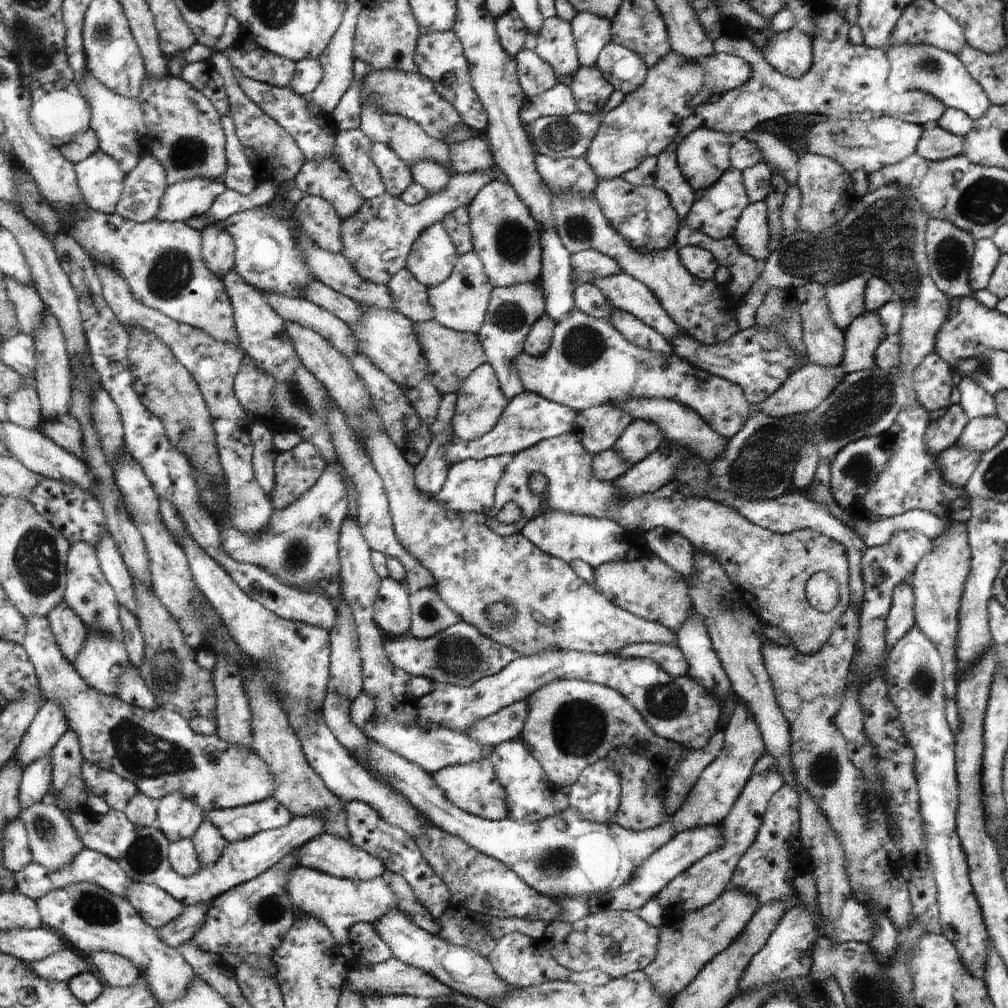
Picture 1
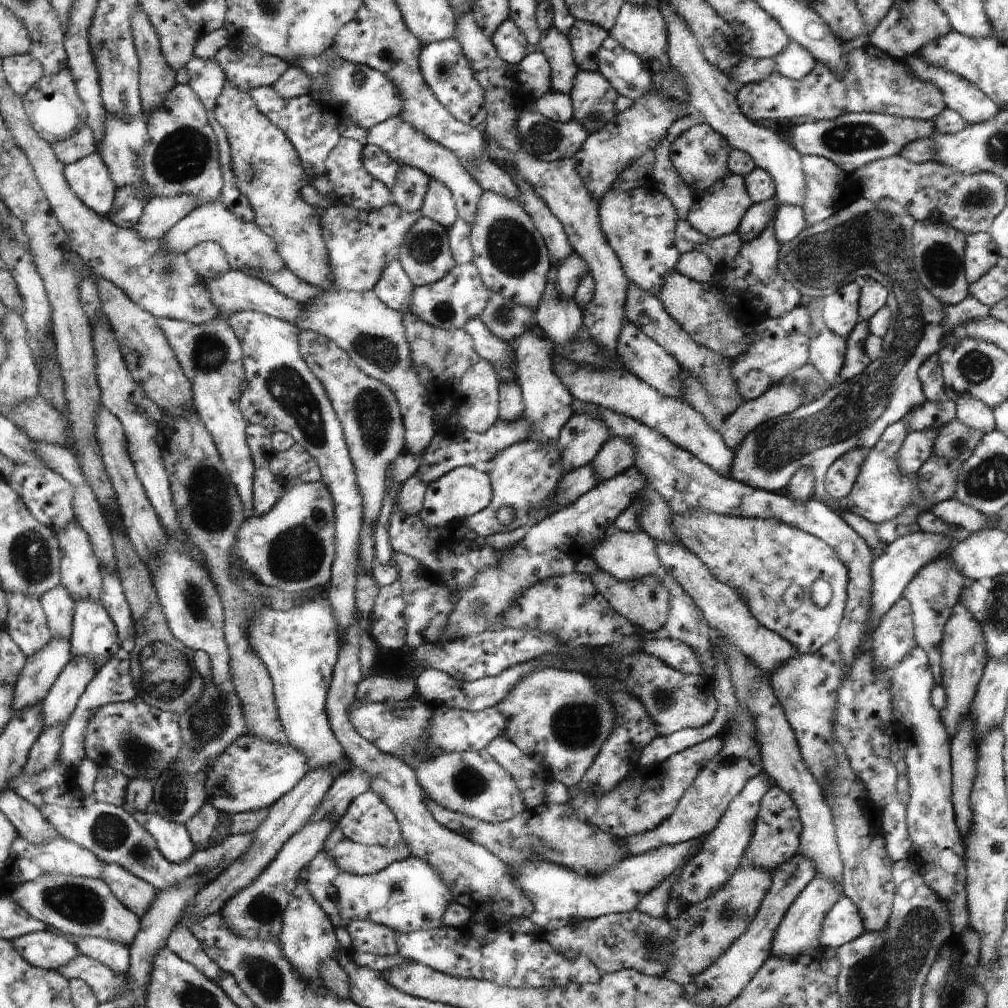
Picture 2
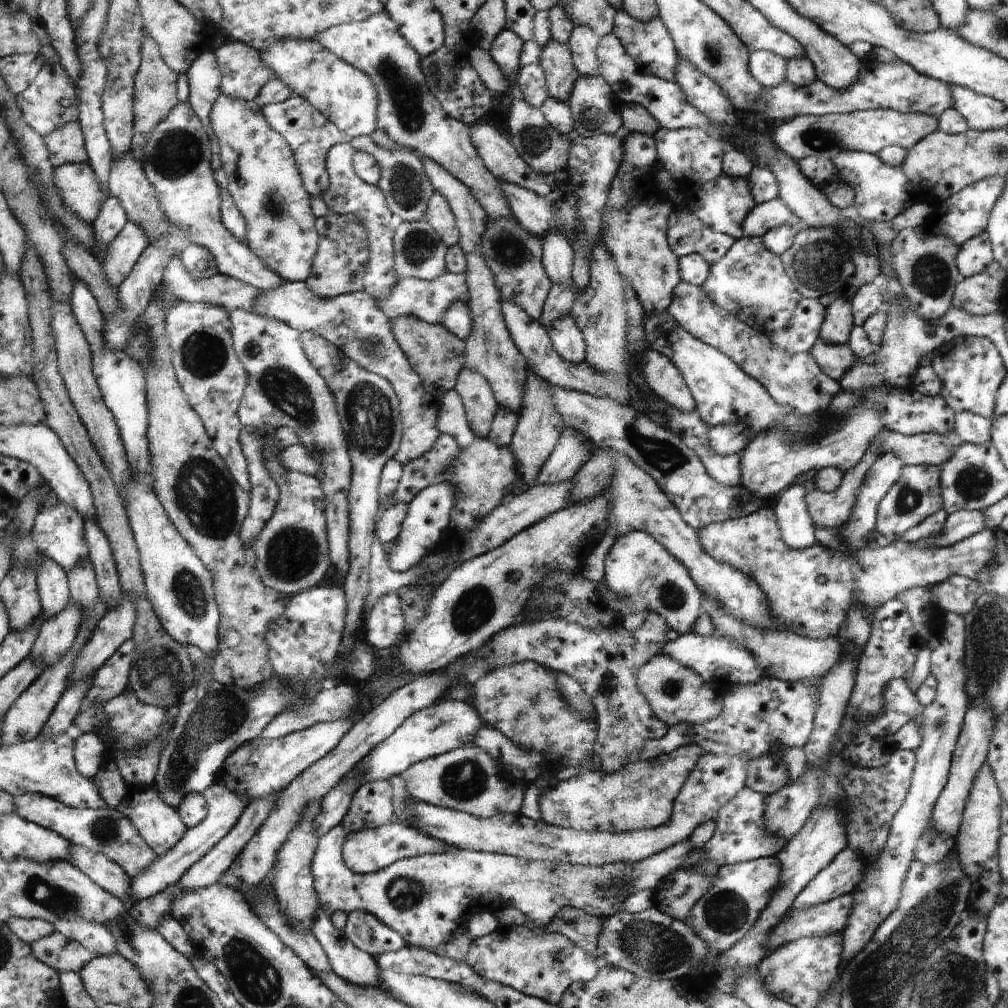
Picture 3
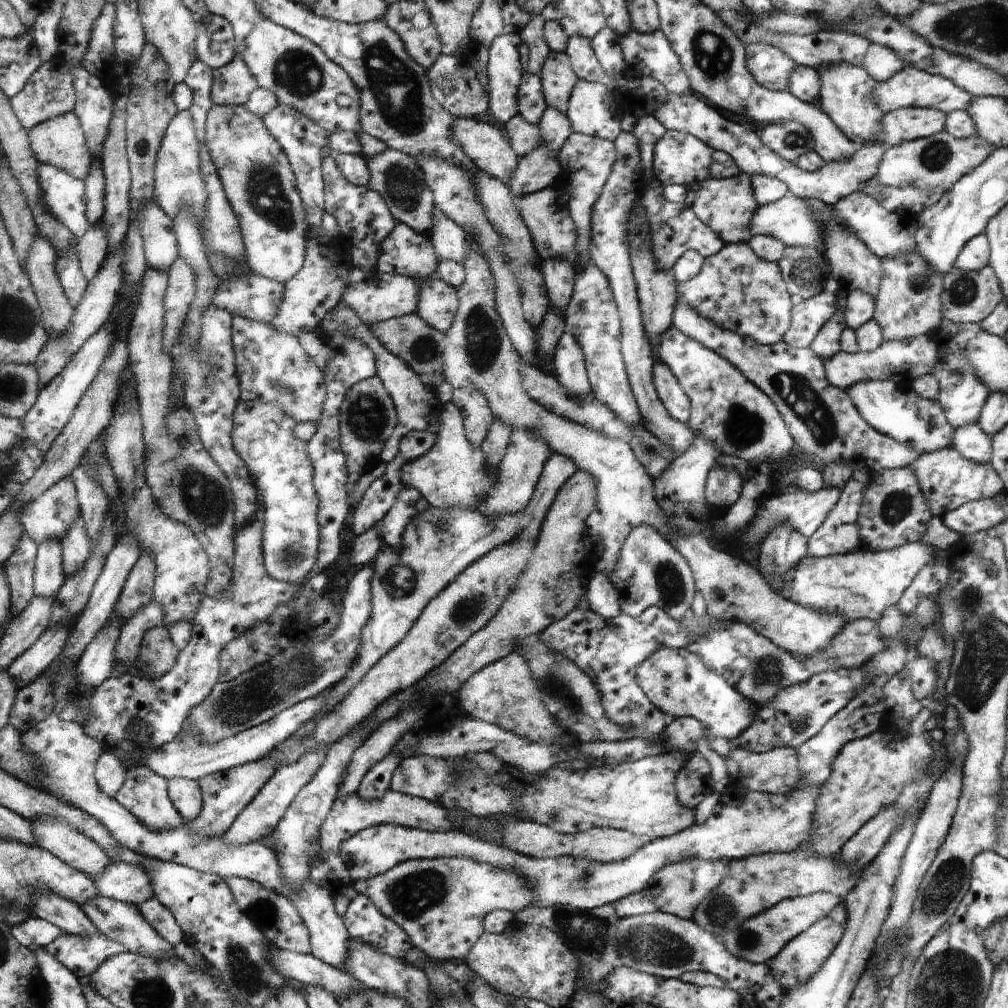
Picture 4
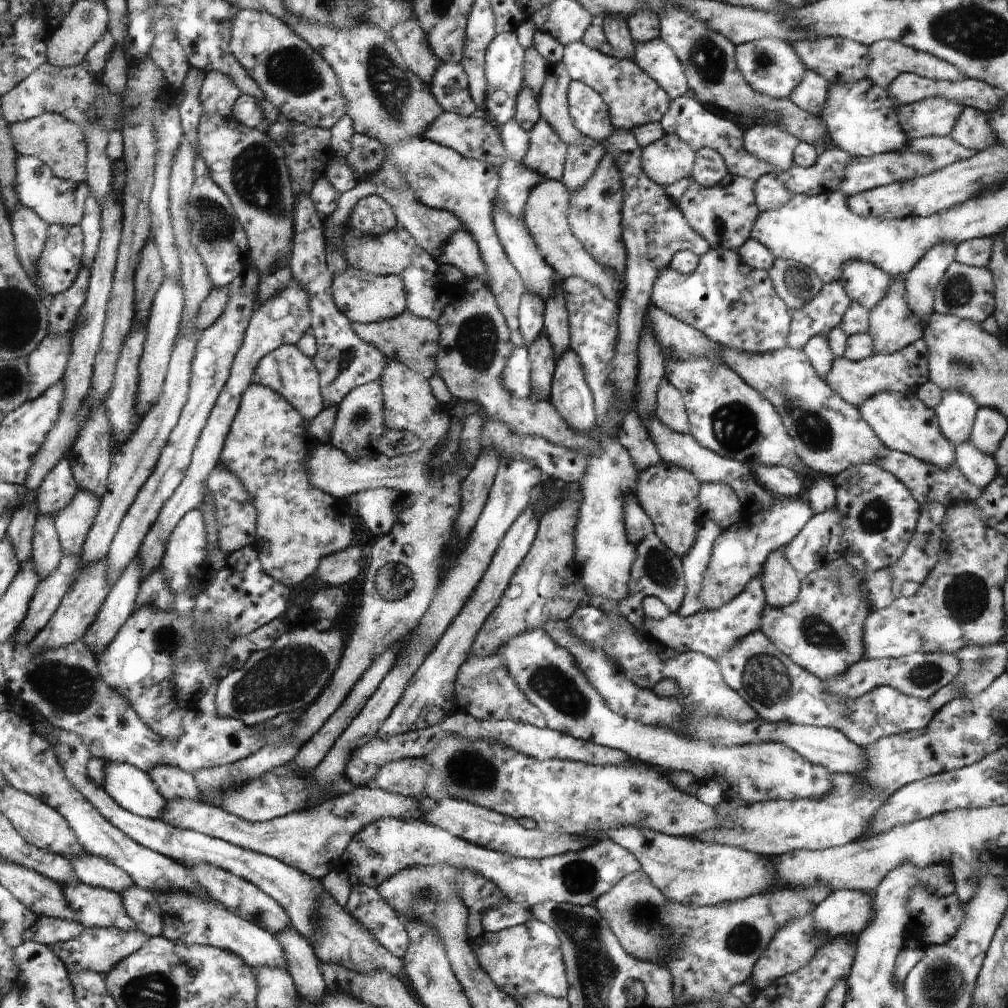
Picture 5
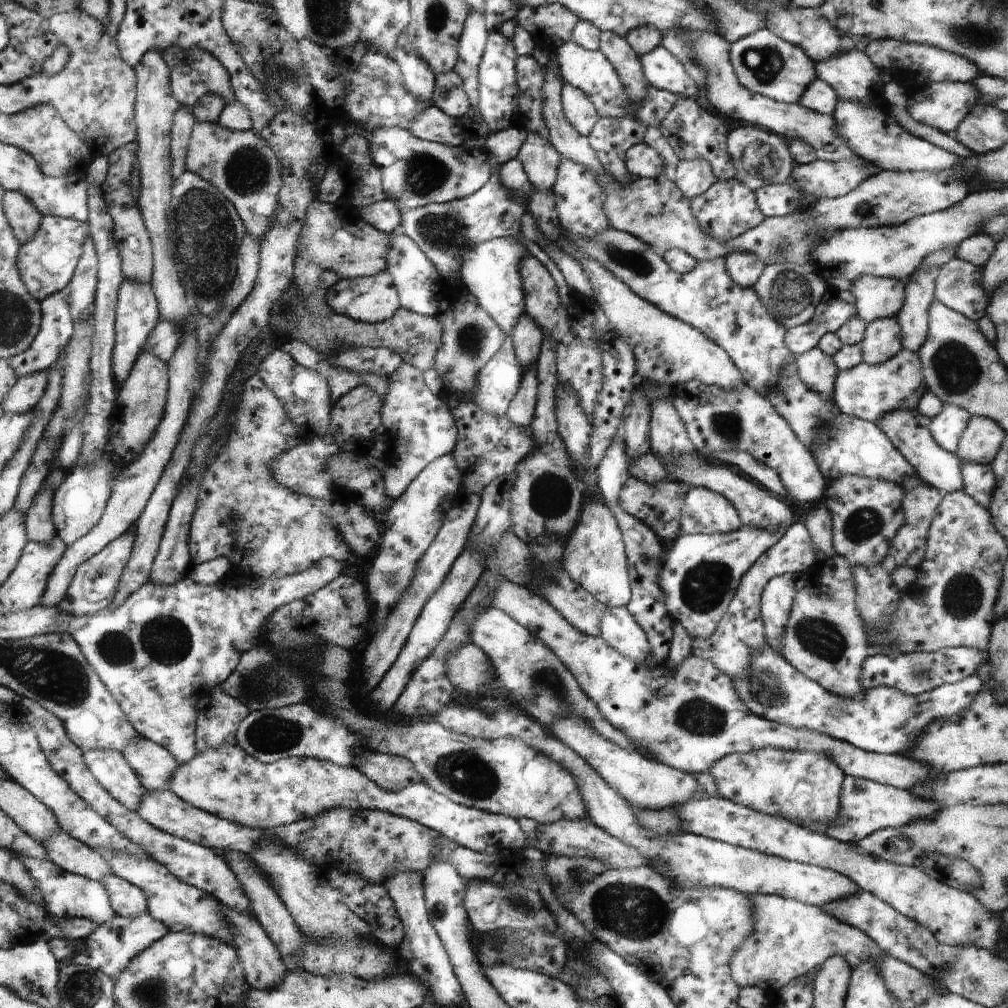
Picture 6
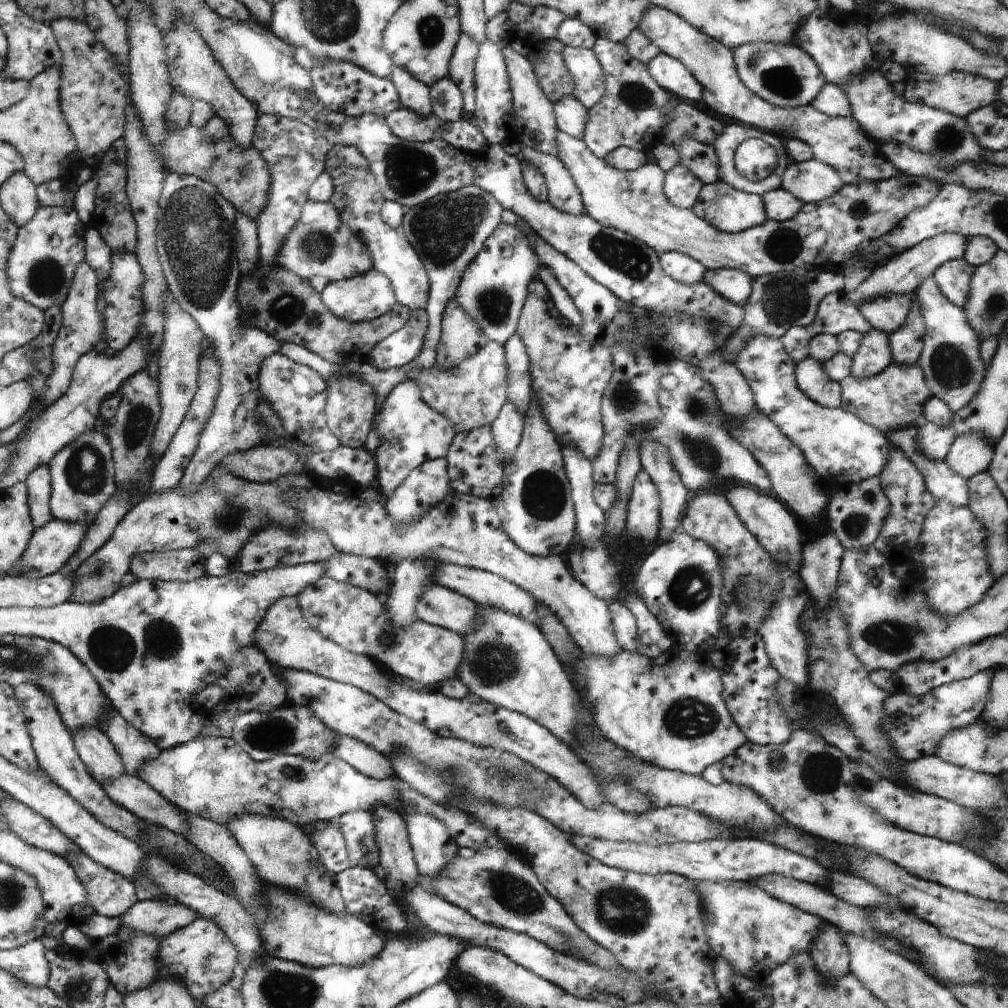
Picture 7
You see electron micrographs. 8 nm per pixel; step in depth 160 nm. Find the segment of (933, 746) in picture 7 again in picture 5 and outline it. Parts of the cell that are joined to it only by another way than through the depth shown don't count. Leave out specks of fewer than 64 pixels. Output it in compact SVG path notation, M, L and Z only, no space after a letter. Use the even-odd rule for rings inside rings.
M759 628L736 640L717 663L724 674L725 683L741 693L762 720L830 727L861 747L886 735L901 735L906 731L926 728L934 713L958 697L959 691L950 683L938 689L931 699L924 700L906 696L891 686L879 686L856 700L842 703L841 699L827 695L819 677L794 664Z

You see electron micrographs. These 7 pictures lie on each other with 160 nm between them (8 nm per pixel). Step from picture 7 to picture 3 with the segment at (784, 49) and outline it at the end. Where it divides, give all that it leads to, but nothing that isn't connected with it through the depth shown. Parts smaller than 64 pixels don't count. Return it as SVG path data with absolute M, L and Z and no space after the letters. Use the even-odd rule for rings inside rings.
M753 51L749 69L764 89L774 88L785 79L786 59L770 51Z

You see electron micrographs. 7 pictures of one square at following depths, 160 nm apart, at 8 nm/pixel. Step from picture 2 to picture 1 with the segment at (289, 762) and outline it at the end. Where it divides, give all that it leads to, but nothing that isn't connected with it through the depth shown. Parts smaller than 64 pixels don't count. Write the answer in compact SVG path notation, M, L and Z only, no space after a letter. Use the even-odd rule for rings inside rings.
M32 616L25 619L28 631L21 646L40 678L43 696L56 702L66 714L86 762L132 781L141 794L154 800L162 799L170 792L182 792L182 796L192 798L206 813L261 803L270 796L275 797L275 774L253 749L230 744L218 735L197 734L180 713L160 707L141 708L127 704L118 696L105 696L90 688L58 649L47 618Z

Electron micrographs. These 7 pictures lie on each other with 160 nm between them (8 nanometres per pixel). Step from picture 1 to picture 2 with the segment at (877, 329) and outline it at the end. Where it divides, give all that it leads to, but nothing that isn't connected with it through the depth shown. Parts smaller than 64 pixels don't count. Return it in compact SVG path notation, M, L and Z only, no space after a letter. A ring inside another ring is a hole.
M858 321L852 332L847 336L847 349L842 370L840 371L838 380L834 385L840 384L842 380L854 379L863 371L865 366L869 364L869 356L864 348L865 338L870 334L869 322Z

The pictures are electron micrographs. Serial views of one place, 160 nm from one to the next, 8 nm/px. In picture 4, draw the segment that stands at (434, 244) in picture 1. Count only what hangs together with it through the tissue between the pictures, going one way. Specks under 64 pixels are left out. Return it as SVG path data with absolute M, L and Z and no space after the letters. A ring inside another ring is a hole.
M398 223L392 234L381 244L381 258L377 262L380 273L404 275L413 279L424 279L436 275L440 266L440 258L433 247L433 239L429 234L416 232L409 225Z

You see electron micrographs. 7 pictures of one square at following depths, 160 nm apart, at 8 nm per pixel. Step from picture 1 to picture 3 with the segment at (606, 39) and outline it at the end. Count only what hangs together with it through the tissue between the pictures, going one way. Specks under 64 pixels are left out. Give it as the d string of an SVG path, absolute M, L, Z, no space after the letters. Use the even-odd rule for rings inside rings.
M573 27L568 44L572 50L573 63L576 65L580 76L597 77L600 75L600 61L597 57L600 40L601 37L591 28Z

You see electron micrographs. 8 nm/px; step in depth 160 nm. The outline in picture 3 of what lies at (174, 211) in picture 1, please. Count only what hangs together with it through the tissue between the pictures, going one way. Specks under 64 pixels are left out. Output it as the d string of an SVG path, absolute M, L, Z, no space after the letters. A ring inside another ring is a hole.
M134 221L125 224L124 230L117 238L110 241L106 254L102 256L102 265L107 279L116 288L124 285L133 267L136 266L138 257L149 246L151 240L145 229Z

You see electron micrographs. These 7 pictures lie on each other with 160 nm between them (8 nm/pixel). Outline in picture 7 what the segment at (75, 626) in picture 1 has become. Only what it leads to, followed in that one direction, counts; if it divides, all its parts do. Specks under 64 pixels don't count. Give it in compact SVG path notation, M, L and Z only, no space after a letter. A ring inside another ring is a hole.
M48 465L41 466L39 469L34 469L30 476L27 476L25 483L28 485L29 512L33 519L35 528L44 527L53 519L52 506L49 500L52 498L52 470Z

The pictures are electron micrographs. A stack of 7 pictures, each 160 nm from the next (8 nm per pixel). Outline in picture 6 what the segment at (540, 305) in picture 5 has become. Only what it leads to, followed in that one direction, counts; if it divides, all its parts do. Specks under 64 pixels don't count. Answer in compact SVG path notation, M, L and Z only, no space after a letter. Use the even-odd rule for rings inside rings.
M528 313L520 316L508 338L513 340L518 360L524 368L536 364L544 338L539 324Z

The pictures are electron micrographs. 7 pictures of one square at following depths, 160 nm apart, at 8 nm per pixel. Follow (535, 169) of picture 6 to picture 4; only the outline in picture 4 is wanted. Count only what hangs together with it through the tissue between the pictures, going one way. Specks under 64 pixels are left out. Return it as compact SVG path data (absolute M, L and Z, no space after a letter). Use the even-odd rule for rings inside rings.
M546 107L538 125L541 128L542 140L557 154L573 134L569 117L554 107Z

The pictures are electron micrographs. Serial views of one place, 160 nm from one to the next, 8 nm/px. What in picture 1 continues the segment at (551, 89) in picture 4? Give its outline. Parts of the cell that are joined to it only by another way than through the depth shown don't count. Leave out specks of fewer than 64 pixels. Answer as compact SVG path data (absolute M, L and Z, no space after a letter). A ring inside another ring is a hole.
M558 16L544 18L544 26L537 37L536 54L552 68L558 83L570 87L581 69L570 21Z

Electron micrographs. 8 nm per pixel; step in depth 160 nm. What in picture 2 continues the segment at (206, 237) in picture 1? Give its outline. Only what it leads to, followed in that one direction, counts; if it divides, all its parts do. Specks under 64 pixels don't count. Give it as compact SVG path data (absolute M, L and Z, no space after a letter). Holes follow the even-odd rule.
M217 242L197 244L189 248L186 256L202 280L218 278L230 270L225 250Z

